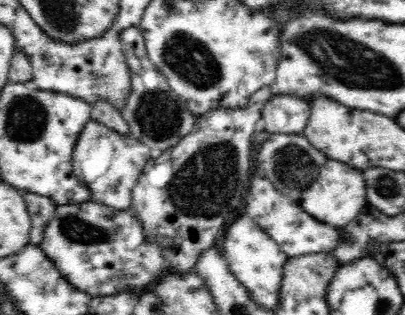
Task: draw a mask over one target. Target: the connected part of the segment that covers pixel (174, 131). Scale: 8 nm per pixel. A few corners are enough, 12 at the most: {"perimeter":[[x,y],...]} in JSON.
{"perimeter":[[140,28],[120,41],[131,77],[122,116],[155,154],[194,114],[150,62]]}

